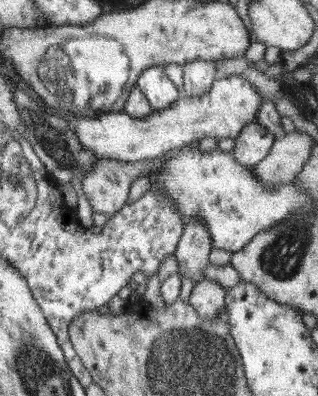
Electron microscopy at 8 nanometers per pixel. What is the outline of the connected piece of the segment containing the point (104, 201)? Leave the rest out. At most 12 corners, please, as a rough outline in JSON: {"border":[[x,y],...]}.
{"border":[[96,161],[81,178],[93,212],[113,217],[158,164]]}

